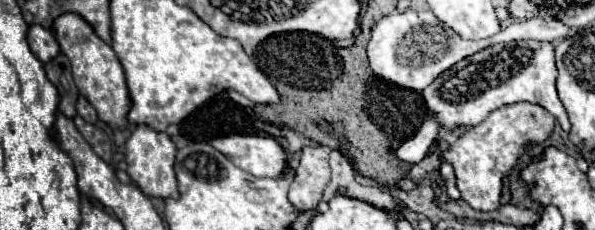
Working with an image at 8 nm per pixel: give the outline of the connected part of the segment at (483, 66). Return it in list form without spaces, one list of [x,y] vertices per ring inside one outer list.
[[[521,40],[511,44],[493,44],[445,70],[445,74],[441,74],[427,88],[425,102],[437,114],[439,124],[447,126],[449,130],[455,126],[477,126],[499,106],[531,102],[547,108],[559,120],[561,128],[569,132],[571,124],[557,96],[555,80],[557,66],[551,42]]]

